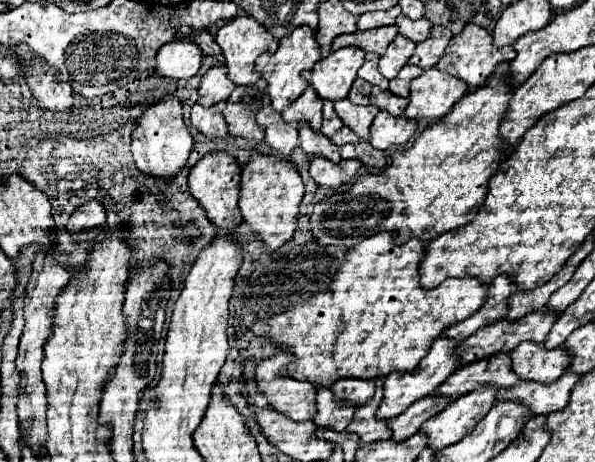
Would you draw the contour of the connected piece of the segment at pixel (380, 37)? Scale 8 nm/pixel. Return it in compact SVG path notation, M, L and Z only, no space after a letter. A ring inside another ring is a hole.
M379 26L373 30L357 30L353 34L341 34L333 40L331 44L331 52L343 48L343 46L355 46L361 48L363 52L375 52L379 56L383 56L387 44L397 36L397 28L395 26Z

